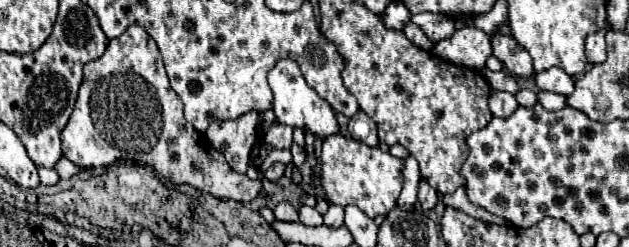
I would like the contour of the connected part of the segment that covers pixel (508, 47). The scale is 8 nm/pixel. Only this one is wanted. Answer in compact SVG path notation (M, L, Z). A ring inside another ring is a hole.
M494 34L492 48L494 48L494 56L512 72L512 76L516 78L534 76L534 64L532 64L530 54L512 36Z

